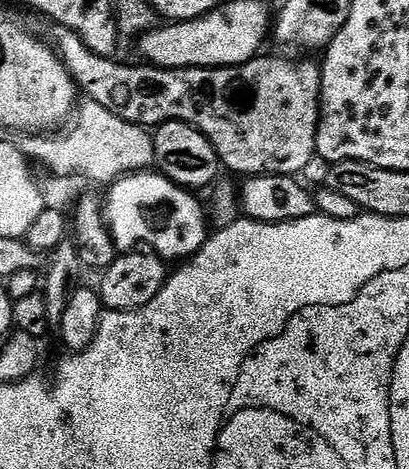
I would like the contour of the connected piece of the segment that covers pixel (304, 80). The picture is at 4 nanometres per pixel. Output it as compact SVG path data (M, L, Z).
M58 23L46 26L45 40L65 63L76 86L83 89L86 100L101 103L113 115L134 125L158 127L167 121L184 121L209 139L217 151L224 170L232 169L243 173L244 178L295 177L310 163L316 160L315 140L319 126L319 92L321 91L320 62L290 61L287 57L256 56L254 61L244 65L225 65L217 69L162 69L159 65L138 63L122 65L115 57L97 55L69 27Z

